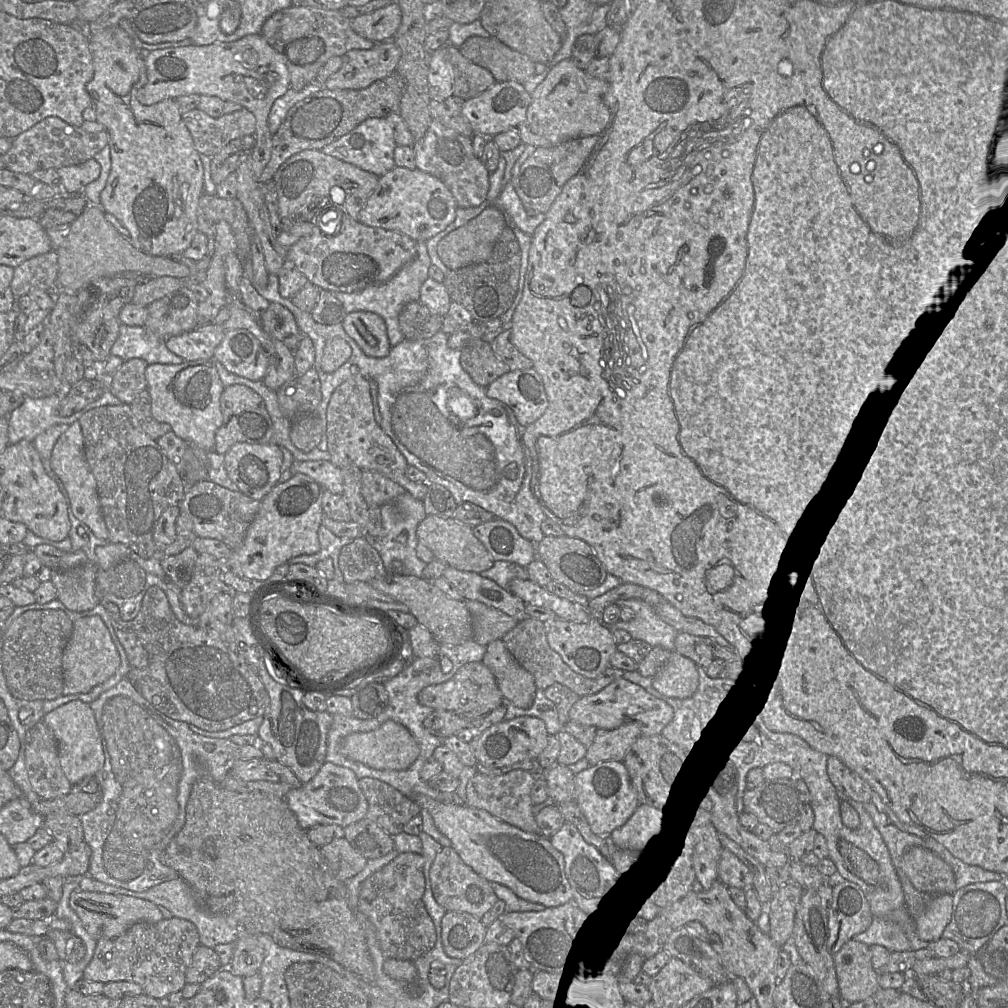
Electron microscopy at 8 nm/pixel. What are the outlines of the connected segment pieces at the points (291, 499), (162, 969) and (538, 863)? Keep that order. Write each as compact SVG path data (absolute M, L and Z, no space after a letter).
M293 474L286 482L276 484L260 501L259 510L247 529L239 548L222 561L223 571L229 570L247 580L266 581L274 570L300 555L313 555L320 550L318 530L324 517L324 489L305 474Z
M171 917L157 923L138 922L116 938L99 939L94 955L83 972L88 982L127 981L138 984L144 995L160 1000L179 992L186 984L186 971L200 945L196 926L185 919Z
M426 795L412 798L432 816L437 829L451 841L452 848L474 872L510 889L519 898L553 907L571 900L561 854L541 834L525 832L483 809L467 804L442 802Z

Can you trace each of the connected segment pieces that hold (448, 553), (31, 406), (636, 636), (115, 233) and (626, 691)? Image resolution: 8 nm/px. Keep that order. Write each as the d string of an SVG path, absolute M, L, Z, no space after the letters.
M426 516L418 525L416 536L419 543L433 552L434 559L460 571L481 574L490 569L495 561L484 545L475 537L472 530L469 526L458 523L452 518Z
M106 389L102 396L86 405L82 410L69 417L60 416L61 394L54 394L45 398L25 397L21 406L12 411L8 416L9 445L21 440L33 442L34 439L57 424L71 425L88 411L101 406L119 406L123 403Z
M639 598L618 600L620 610L628 607L635 612L631 621L618 621L608 628L611 632L615 630L627 631L634 640L642 640L651 647L661 647L667 651L674 651L674 641L678 634L672 626L664 622L654 611L654 606L649 605Z
M90 204L68 228L65 241L55 251L58 254L58 276L56 295L64 291L77 293L87 282L94 278L116 276L123 272L136 272L145 277L171 276L189 279L190 270L175 258L152 256L136 249L129 239L105 218L100 205Z
M620 677L595 694L579 697L571 706L568 719L583 726L594 726L604 730L633 723L638 726L642 735L653 736L661 734L672 721L673 715L673 708L666 702L655 698L639 685Z

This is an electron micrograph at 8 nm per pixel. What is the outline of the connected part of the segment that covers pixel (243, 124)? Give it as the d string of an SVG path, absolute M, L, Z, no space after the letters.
M196 108L182 114L183 122L190 131L196 150L212 158L230 141L254 135L256 118L246 108L213 118Z

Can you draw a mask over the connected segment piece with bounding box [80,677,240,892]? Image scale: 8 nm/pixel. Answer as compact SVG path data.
M127 677L123 678L109 690L103 692L89 705L94 712L95 719L102 736L104 766L98 773L95 774L95 777L102 789L102 799L93 810L80 816L84 841L91 849L88 875L102 883L118 888L125 888L136 892L146 891L156 885L172 880L179 876L176 870L165 865L161 861L161 854L185 823L185 809L191 789L194 783L202 778L211 778L216 782L221 782L226 774L229 773L235 761L240 758L240 747L232 742L230 738L211 738L199 735L189 728L188 723L173 720L167 717L155 709L142 695L140 695L140 693L134 688Z

